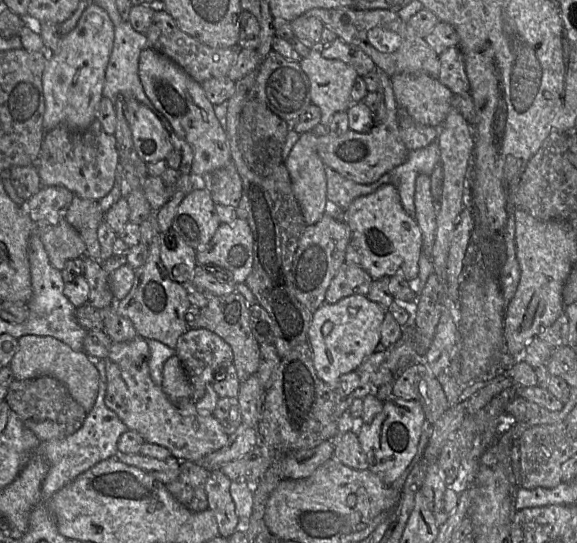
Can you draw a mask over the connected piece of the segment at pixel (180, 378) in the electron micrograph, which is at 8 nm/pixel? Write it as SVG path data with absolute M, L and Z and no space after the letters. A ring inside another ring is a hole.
M176 355L170 357L164 363L161 388L175 405L191 400L193 387Z

